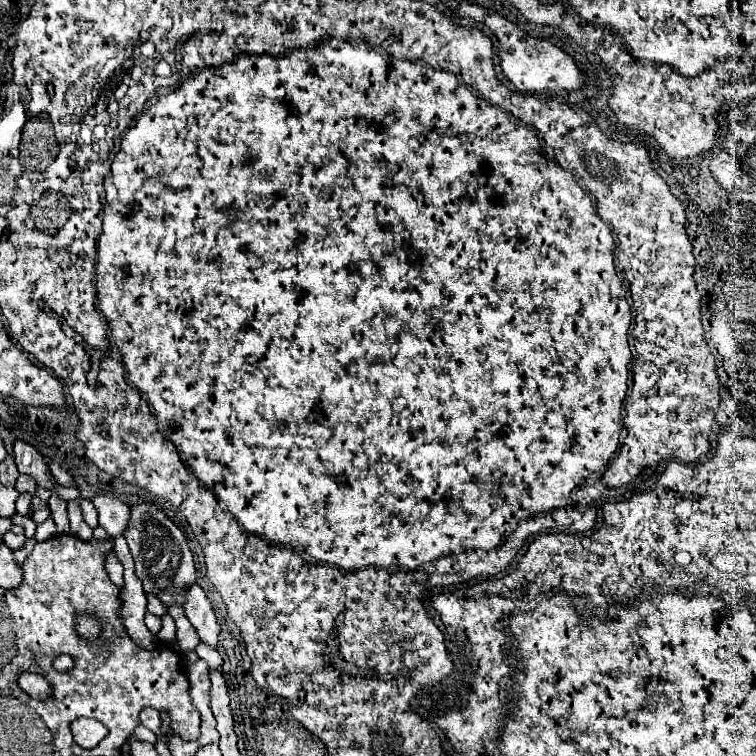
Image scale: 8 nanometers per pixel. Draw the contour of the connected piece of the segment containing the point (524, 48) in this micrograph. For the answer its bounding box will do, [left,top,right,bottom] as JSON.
[458,1,588,91]

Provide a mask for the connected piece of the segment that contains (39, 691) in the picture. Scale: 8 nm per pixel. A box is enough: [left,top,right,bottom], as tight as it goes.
[18,671,50,701]

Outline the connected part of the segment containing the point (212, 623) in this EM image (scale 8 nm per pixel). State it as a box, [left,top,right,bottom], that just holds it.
[184,585,220,647]

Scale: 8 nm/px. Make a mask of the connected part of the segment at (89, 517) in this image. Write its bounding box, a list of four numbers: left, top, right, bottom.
[80,499,98,529]

